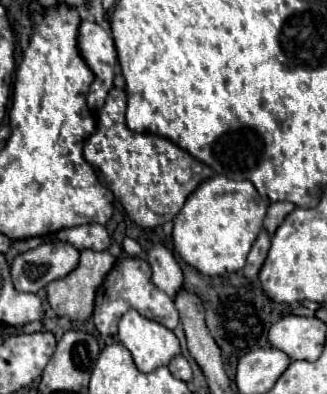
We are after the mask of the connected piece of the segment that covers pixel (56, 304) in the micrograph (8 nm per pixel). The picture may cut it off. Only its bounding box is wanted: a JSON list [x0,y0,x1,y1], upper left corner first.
[47,251,115,321]

